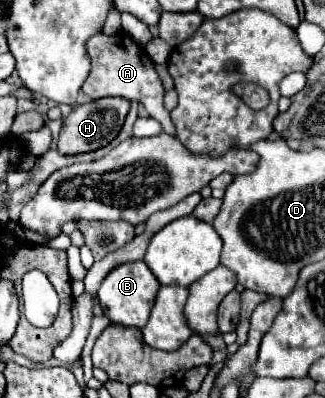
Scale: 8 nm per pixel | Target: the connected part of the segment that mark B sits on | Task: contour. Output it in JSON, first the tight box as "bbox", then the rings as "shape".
{"bbox":[97,261,161,329],"shape":[[[129,261],[129,263],[121,263],[113,271],[109,271],[109,275],[103,279],[103,283],[99,287],[97,297],[101,301],[103,313],[113,323],[143,329],[149,319],[149,313],[155,303],[155,295],[157,295],[159,287],[161,285],[159,285],[157,277],[151,273],[151,269],[147,267],[145,261]]]}

